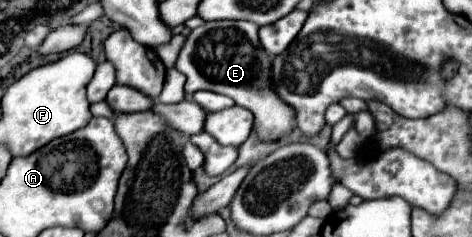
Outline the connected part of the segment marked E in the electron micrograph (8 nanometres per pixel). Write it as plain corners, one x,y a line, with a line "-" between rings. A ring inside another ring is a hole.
216,20
204,22
186,38
176,68
188,78
186,98
192,98
198,90
210,90
224,94
254,114
254,130
262,142
276,142
288,136
296,126
296,110
286,104
274,90
272,80
272,56
262,48
258,38
258,26
250,22

